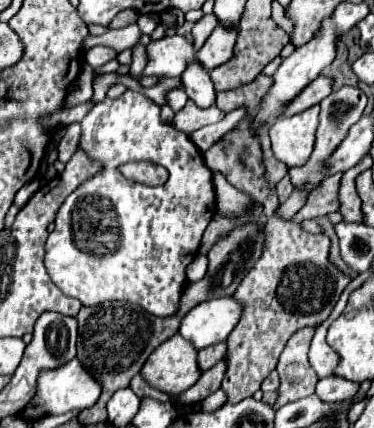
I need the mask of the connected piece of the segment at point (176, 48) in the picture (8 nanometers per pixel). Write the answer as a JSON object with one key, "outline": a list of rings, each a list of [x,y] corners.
{"outline":[[[181,35],[151,41],[147,45],[147,67],[143,75],[179,77],[191,59],[193,45]]]}

